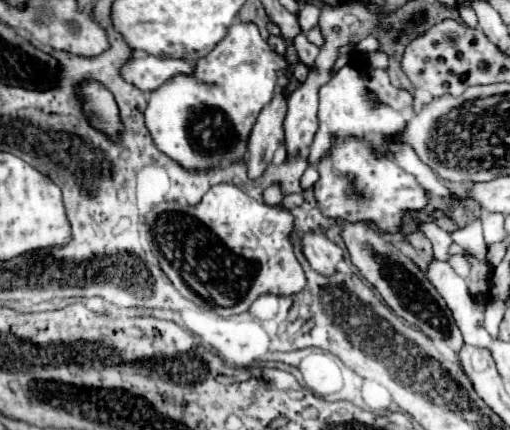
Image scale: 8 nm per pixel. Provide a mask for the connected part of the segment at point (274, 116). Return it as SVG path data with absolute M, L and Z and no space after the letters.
M281 89L277 91L275 99L261 111L257 123L249 137L249 155L245 157L247 175L249 179L257 179L263 175L267 165L273 159L275 149L283 137L283 115L287 113L287 99L283 97Z

